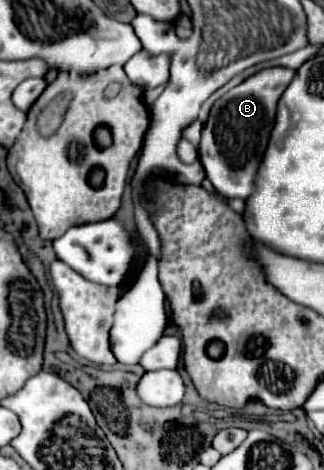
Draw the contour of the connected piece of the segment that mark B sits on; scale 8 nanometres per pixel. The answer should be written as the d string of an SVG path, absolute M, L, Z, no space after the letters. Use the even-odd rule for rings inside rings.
M288 67L264 69L252 77L248 77L238 87L230 89L210 111L210 117L202 131L200 141L200 163L206 171L206 177L214 185L214 189L232 199L248 199L254 189L256 171L264 157L274 121L276 121L276 105L282 97L282 91L290 85L296 71ZM272 117L272 119L270 119Z

